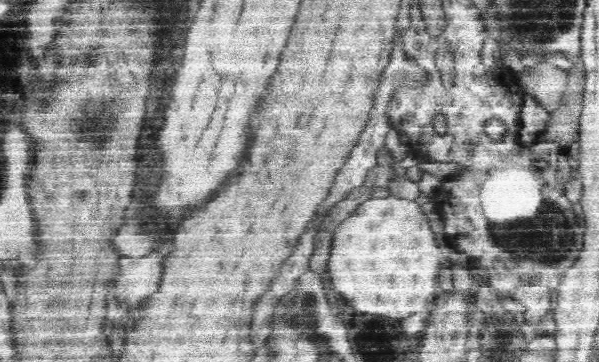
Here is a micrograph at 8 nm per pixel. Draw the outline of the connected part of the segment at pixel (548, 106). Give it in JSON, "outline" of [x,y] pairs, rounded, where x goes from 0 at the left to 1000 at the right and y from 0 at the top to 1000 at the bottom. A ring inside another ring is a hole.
{"outline":[[[903,171],[893,182],[878,182],[873,199],[858,204],[870,204],[866,215],[861,215],[863,227],[873,232],[873,243],[891,271],[896,271],[896,282],[907,293],[908,304],[923,312],[933,298],[948,243],[948,196],[933,191],[913,171]]]}

